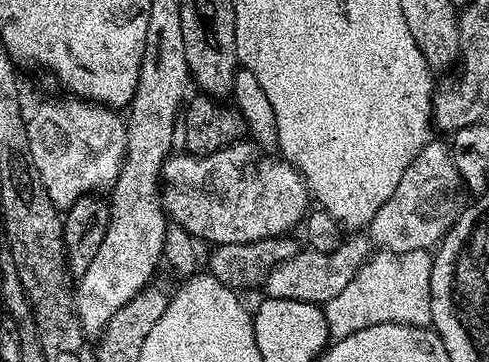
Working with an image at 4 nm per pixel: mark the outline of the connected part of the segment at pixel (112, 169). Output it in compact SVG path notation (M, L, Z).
M26 94L22 96L22 117L26 123L29 163L40 177L42 189L59 210L71 208L81 196L101 193L116 182L126 153L126 121L115 109L81 98L70 98L67 104L57 104L54 100L41 100Z

